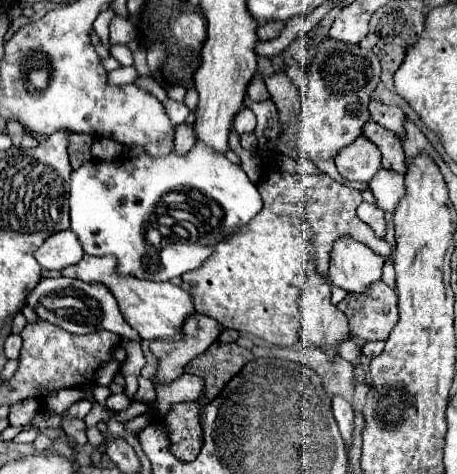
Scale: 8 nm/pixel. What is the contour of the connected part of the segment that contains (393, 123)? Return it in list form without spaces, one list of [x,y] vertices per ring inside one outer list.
[[[372,100],[370,106],[368,106],[368,110],[370,110],[370,116],[372,116],[374,122],[378,122],[380,126],[392,130],[402,140],[406,138],[406,128],[404,128],[406,114],[398,106],[384,106],[384,104]]]

